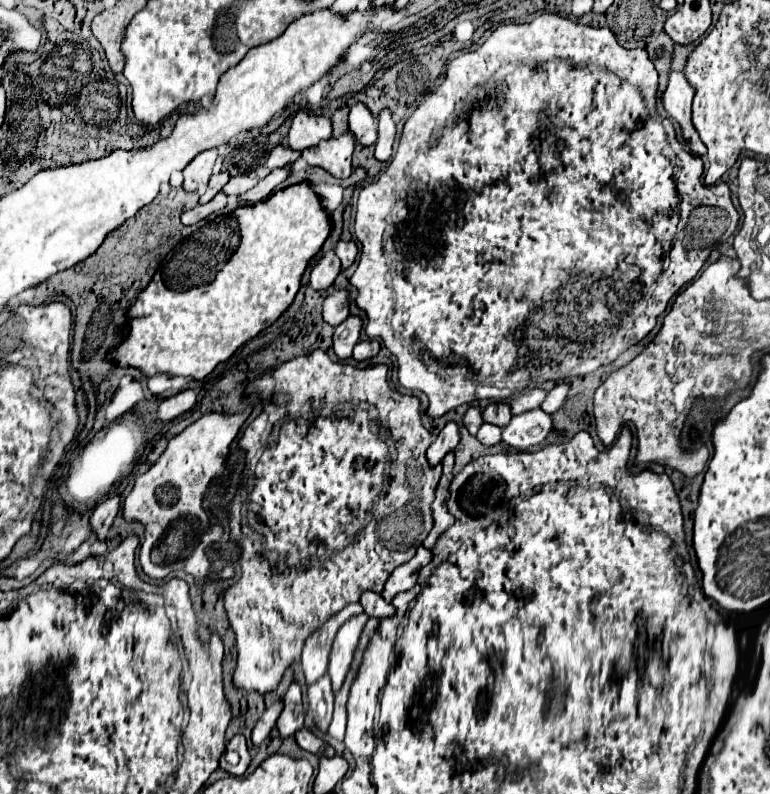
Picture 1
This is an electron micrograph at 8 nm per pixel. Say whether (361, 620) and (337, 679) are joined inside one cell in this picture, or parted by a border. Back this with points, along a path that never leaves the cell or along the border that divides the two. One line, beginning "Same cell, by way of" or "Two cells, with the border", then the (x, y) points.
Same cell, by way of (345, 650)

